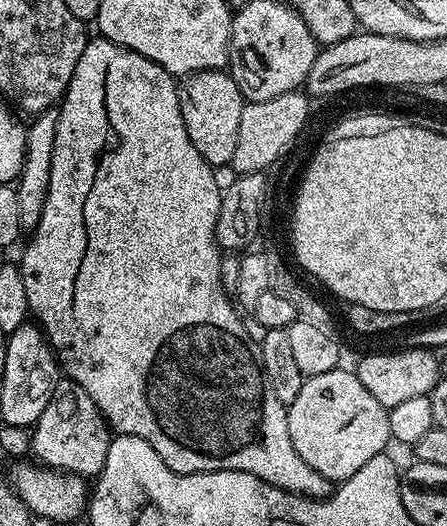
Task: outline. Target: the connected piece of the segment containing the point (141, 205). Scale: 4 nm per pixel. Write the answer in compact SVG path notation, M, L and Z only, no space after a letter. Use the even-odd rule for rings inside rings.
M103 37L89 38L86 49L82 49L82 57L78 57L74 77L70 77L70 85L58 104L58 129L54 137L54 161L50 165L46 205L38 225L30 232L29 239L32 240L23 244L24 256L18 259L22 285L26 285L29 312L48 339L63 374L90 393L90 401L98 405L109 428L116 435L142 437L142 441L146 441L146 445L150 445L150 449L154 449L170 469L183 475L203 471L241 471L295 495L326 499L334 490L333 480L322 477L318 469L310 469L310 465L298 457L298 449L294 449L294 441L290 441L288 408L274 397L264 375L259 346L250 341L241 312L222 285L222 248L216 244L222 187L216 184L216 175L202 153L194 149L190 133L186 133L180 92L174 76L162 69L162 65L150 61L150 57L142 57L142 53L134 53Z

